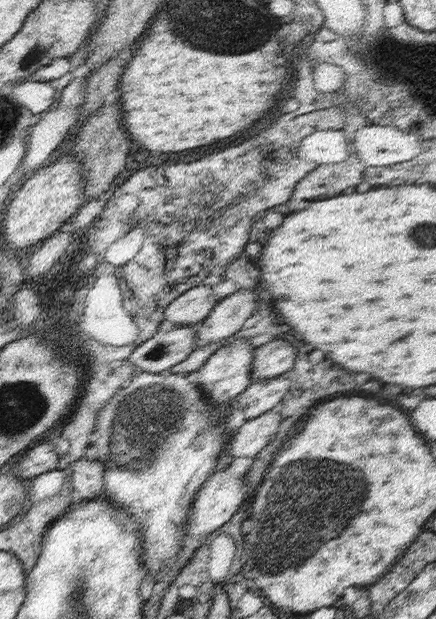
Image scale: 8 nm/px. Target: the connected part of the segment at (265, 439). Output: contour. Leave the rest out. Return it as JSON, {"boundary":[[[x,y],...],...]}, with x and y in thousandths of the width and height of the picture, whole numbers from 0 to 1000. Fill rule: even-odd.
{"boundary":[[[644,654],[622,659],[585,677],[567,679],[523,706],[525,732],[534,740],[587,735],[635,703],[644,683]]]}

